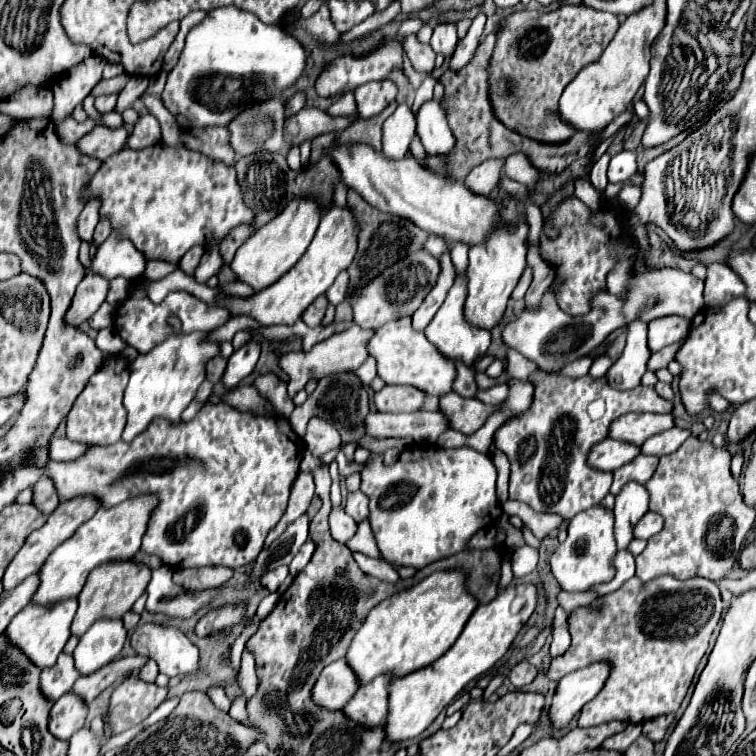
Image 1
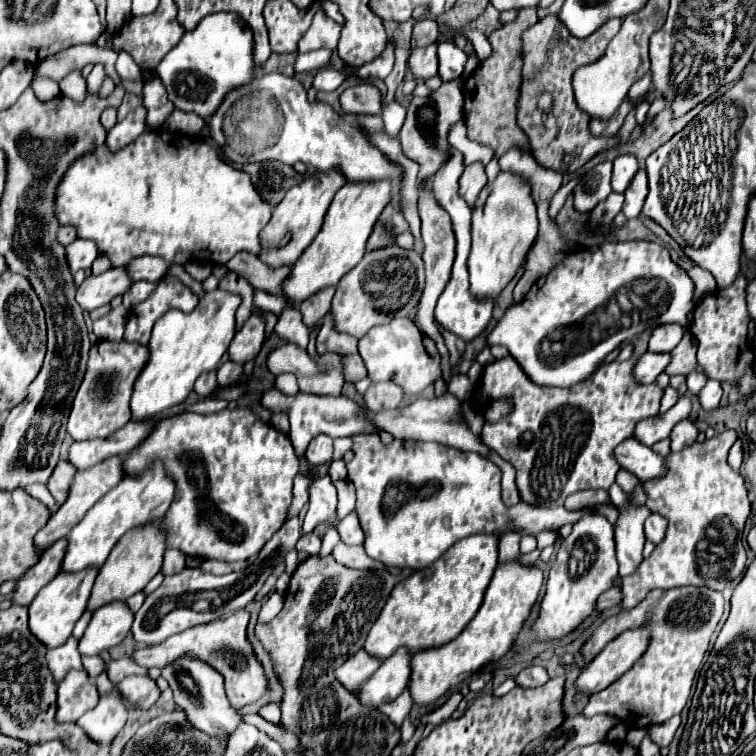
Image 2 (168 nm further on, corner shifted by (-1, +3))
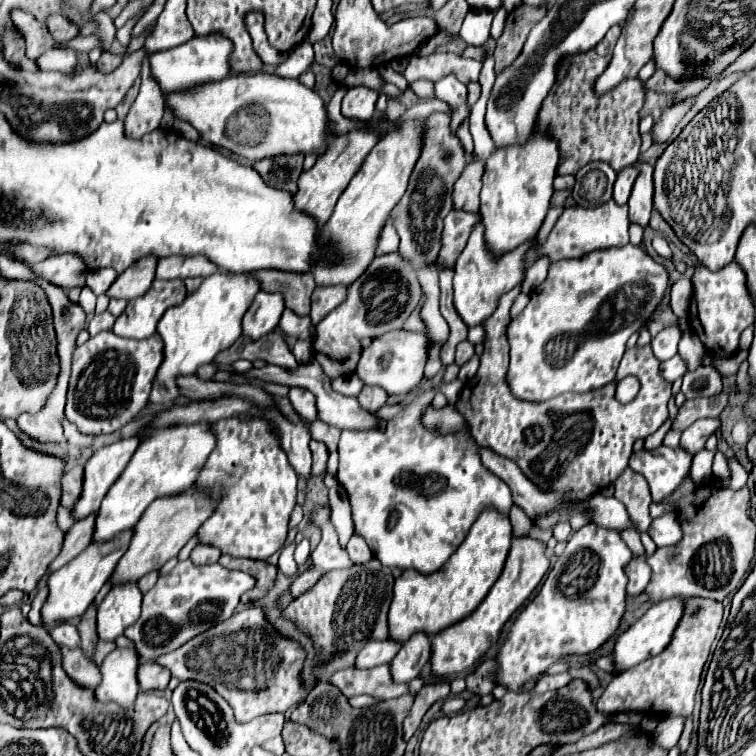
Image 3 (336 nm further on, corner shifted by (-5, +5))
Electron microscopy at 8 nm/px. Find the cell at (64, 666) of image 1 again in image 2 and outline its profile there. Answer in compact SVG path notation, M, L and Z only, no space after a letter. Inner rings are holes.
M70 637L64 645L50 649L46 653L46 661L48 661L48 667L54 675L54 679L60 683L68 671L82 669L82 661L80 661L80 653L78 653L78 641L74 637Z

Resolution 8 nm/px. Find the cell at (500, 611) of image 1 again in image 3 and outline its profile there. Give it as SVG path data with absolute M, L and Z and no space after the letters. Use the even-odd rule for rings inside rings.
M530 537L512 541L504 571L498 577L498 581L492 585L490 593L486 595L482 605L476 607L476 611L468 619L462 619L462 623L452 625L452 627L444 629L440 635L432 637L430 665L432 665L432 673L436 677L450 677L450 675L456 675L456 673L462 673L462 671L474 667L484 657L484 653L494 643L498 643L506 621L524 605L524 601L532 595L532 591L540 585L542 577L548 571L550 561L544 555L544 551L546 551L546 545L540 541L534 541Z

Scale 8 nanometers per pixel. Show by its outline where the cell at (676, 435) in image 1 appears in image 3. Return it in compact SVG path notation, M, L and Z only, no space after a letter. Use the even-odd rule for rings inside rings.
M698 419L696 423L692 423L680 439L680 449L688 451L690 455L696 455L698 451L704 449L704 443L708 439L708 435L712 435L716 429L720 427L718 419Z

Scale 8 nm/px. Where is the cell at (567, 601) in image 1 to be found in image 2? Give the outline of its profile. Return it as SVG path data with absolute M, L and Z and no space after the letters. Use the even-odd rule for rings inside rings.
M612 587L612 589L608 589L606 593L602 593L602 597L598 599L596 607L598 607L600 611L612 609L612 607L618 607L620 601L622 601L622 591L620 591L620 587Z

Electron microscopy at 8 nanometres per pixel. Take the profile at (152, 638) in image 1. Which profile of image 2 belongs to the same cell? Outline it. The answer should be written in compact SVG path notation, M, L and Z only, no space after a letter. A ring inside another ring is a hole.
M182 657L176 663L164 667L162 677L168 681L168 685L174 693L174 703L186 713L192 729L208 733L210 737L216 737L226 749L230 735L236 731L236 727L240 723L244 723L244 719L236 709L232 709L232 705L230 705L230 701L224 693L222 675L216 669L212 669L210 665L206 665L198 659Z

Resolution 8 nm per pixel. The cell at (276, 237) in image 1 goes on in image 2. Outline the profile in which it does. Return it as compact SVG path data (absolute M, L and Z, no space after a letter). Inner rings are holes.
M332 169L328 173L320 173L320 171L310 171L304 181L296 187L292 187L286 197L280 201L280 205L274 209L270 223L264 227L262 231L262 247L264 251L258 255L264 263L268 263L270 267L282 267L282 265L294 265L296 259L302 255L302 251L312 243L312 239L316 237L316 233L322 227L322 219L330 207L330 201L334 199L336 191L346 183L344 173L340 173L340 169ZM290 233L292 239L286 247L278 249L280 239Z

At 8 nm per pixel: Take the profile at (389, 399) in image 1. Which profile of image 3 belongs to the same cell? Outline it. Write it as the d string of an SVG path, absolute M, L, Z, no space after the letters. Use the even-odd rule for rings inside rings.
M366 385L362 391L360 391L360 395L358 395L358 401L360 401L360 405L364 407L364 409L368 409L368 411L378 411L380 407L374 407L374 405L386 405L388 403L388 393L382 389L382 387L370 387L370 385Z

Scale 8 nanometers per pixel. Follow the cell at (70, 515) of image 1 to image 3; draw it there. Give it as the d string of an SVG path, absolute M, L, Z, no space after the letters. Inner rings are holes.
M136 437L116 441L108 447L98 449L84 465L84 485L82 495L72 509L72 517L76 521L96 513L108 489L122 475L128 461L136 451Z

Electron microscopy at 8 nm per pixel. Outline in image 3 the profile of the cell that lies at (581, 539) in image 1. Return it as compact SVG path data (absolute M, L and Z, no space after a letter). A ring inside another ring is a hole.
M584 525L572 533L564 553L554 563L538 595L520 611L500 653L498 683L520 691L522 683L544 673L554 661L570 653L592 653L618 629L626 607L624 563L632 551L612 529Z

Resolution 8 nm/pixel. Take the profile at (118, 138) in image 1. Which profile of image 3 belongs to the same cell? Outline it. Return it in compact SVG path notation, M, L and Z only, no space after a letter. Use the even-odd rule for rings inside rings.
M148 55L142 61L140 77L142 77L140 93L124 119L124 131L130 139L140 139L142 135L158 129L164 113L164 95L160 91L158 81L152 77Z

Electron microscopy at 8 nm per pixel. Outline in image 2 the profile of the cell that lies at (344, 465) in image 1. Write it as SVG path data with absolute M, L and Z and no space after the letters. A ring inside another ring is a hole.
M341 459L331 462L328 473L333 482L345 479L347 477L345 462Z

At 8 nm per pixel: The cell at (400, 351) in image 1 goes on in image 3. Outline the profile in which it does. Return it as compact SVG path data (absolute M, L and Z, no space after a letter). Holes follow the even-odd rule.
M396 329L372 339L370 347L362 351L356 373L366 385L380 385L390 395L406 395L416 389L424 379L424 367L428 361L428 339L424 333Z

